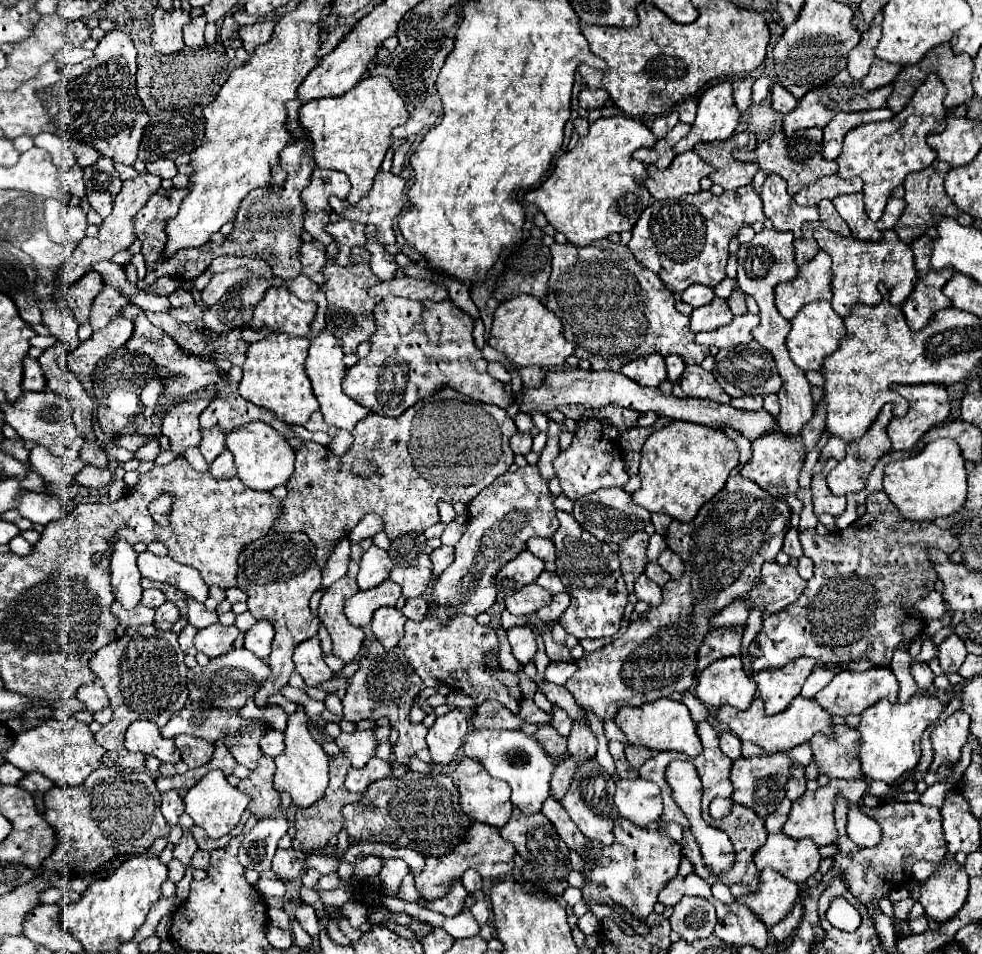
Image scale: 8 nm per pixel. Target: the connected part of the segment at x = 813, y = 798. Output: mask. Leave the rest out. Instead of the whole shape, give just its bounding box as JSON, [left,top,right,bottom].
[784,779,866,845]

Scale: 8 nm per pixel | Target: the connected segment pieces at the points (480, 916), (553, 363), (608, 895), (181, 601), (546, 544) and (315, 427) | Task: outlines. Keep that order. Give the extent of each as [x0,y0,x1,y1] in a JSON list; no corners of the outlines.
[[470,901,490,925],[488,295,574,367],[582,819,680,921],[142,579,188,619],[528,539,554,561],[304,411,336,435]]

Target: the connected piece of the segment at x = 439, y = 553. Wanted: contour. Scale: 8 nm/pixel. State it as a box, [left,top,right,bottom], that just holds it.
[430,547,454,575]

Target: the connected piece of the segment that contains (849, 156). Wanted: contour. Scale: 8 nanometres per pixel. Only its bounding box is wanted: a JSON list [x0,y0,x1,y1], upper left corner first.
[836,73,946,221]

